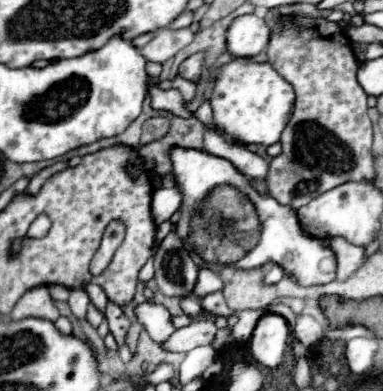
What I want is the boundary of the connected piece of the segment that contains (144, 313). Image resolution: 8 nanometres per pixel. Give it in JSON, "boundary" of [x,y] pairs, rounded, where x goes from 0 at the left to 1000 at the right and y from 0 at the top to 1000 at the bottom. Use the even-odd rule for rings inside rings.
{"boundary":[[[397,770],[360,775],[350,785],[350,806],[355,806],[355,821],[386,847],[386,857],[407,877],[433,872],[433,862],[444,862],[444,852],[454,847],[454,831],[444,826],[444,801],[423,780],[407,780]]]}

